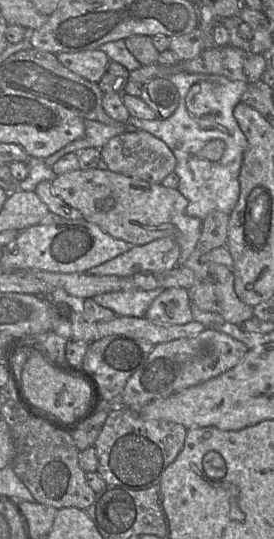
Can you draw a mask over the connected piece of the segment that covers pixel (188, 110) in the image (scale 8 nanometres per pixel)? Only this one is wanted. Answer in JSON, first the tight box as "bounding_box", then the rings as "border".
{"bounding_box":[128,72,249,220],"border":[[[180,72],[168,78],[179,93],[179,105],[175,112],[166,119],[139,119],[129,117],[128,124],[140,130],[146,130],[165,142],[176,157],[177,163],[174,172],[179,177],[177,190],[188,200],[186,213],[201,220],[218,210],[230,214],[236,206],[240,195],[239,173],[243,161],[243,154],[247,148],[247,139],[233,115],[235,106],[242,101],[249,83],[232,81],[221,75],[189,74]]]}

